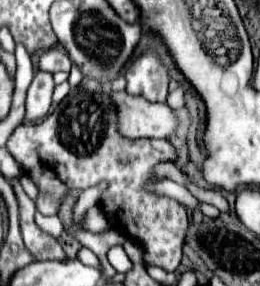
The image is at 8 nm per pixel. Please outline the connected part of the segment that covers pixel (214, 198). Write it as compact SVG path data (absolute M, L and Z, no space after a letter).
M192 184L186 185L186 187L199 201L215 206L220 213L226 213L227 210L230 210L229 204L221 190L202 189Z

